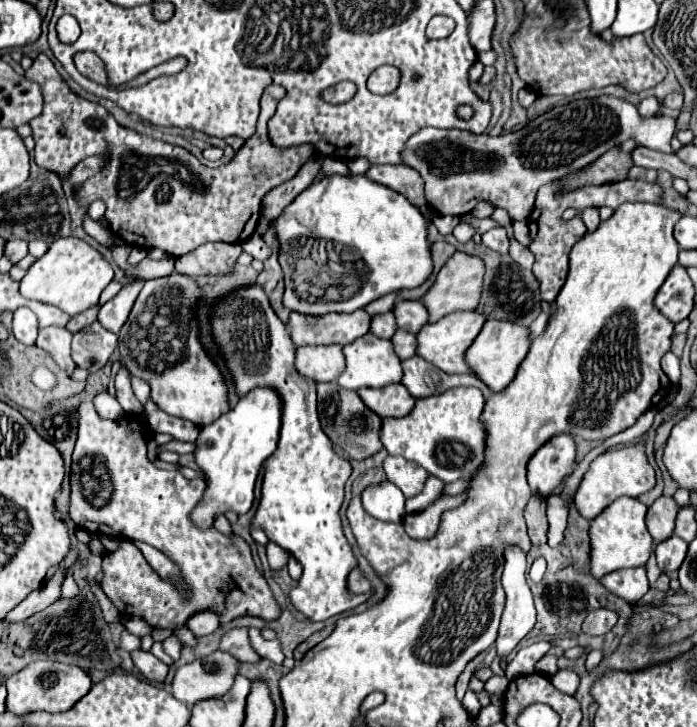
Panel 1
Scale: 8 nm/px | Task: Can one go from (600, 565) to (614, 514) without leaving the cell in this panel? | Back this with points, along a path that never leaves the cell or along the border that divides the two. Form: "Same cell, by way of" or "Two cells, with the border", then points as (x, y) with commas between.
Same cell, by way of (609, 541)

